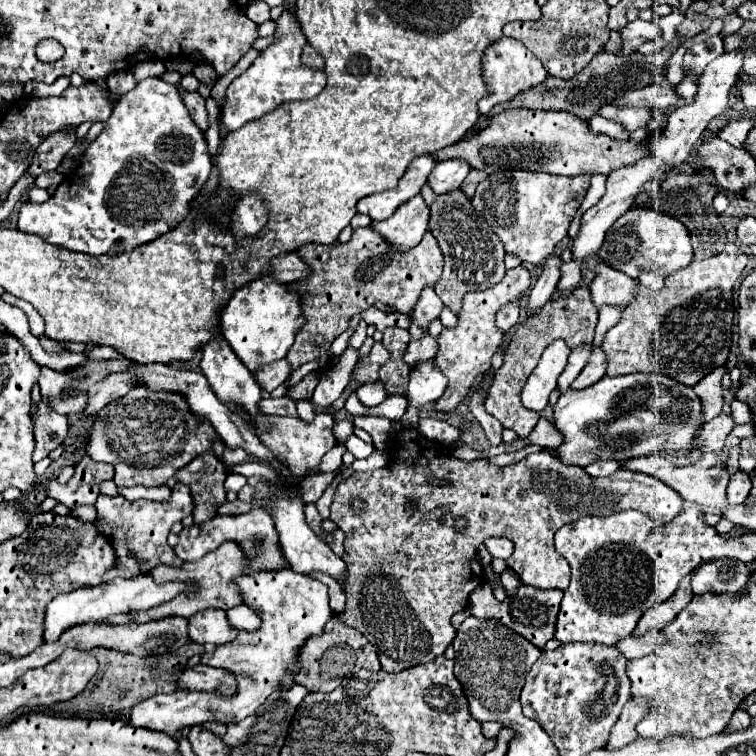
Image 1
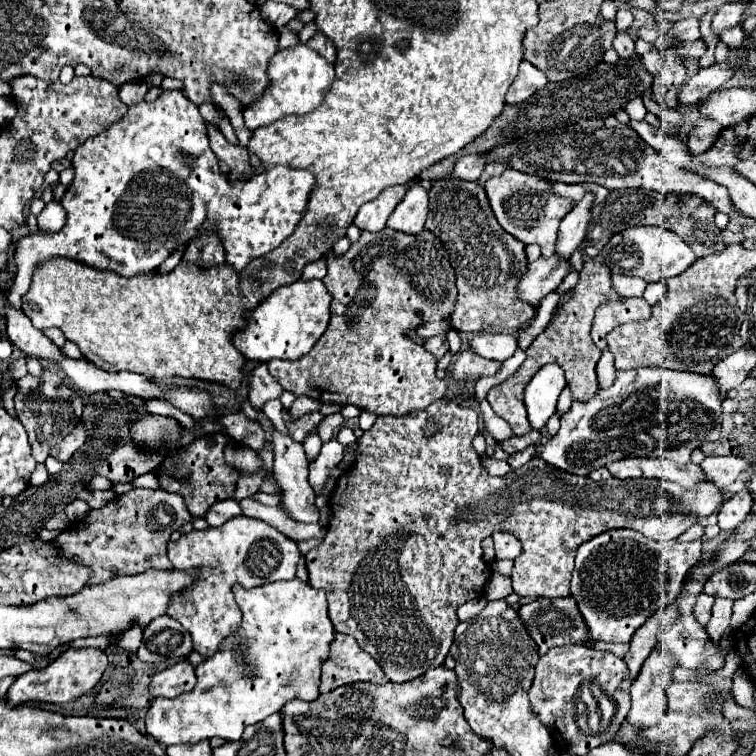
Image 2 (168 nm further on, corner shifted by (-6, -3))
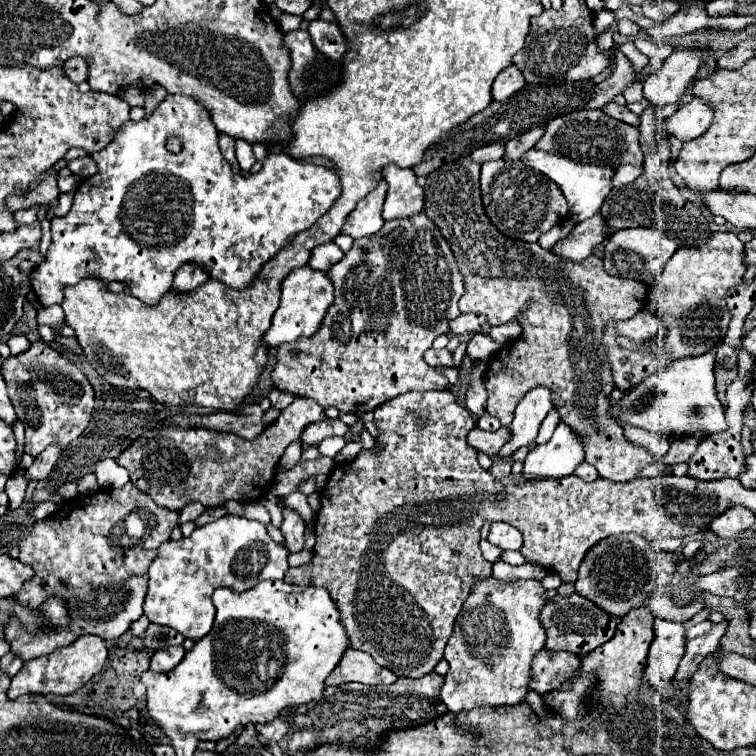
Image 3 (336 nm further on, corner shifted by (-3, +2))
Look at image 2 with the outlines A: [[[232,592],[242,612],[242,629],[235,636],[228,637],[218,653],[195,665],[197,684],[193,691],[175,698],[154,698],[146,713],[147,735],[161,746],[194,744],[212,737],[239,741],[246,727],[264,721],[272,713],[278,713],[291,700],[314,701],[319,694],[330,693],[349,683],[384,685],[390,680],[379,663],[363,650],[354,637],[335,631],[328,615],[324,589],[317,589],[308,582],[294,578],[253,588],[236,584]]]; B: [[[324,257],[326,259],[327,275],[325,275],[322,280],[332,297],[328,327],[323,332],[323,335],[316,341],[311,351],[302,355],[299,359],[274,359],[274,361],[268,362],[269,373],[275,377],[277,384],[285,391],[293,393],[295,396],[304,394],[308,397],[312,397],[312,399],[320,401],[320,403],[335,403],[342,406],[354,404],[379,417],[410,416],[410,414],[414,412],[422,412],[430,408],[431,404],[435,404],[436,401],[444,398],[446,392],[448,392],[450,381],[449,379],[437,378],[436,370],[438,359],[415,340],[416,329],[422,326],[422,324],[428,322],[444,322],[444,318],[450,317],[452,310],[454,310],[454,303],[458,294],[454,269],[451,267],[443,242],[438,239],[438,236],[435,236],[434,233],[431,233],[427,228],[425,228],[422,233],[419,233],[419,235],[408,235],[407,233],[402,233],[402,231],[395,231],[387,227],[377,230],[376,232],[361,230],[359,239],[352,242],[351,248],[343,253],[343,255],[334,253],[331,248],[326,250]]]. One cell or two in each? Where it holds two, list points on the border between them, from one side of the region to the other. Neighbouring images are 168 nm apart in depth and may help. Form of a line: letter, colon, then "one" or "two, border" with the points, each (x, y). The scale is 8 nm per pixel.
A: two, border (336, 632), (329, 643), (328, 655), (321, 664), (318, 684), (320, 693)
B: one

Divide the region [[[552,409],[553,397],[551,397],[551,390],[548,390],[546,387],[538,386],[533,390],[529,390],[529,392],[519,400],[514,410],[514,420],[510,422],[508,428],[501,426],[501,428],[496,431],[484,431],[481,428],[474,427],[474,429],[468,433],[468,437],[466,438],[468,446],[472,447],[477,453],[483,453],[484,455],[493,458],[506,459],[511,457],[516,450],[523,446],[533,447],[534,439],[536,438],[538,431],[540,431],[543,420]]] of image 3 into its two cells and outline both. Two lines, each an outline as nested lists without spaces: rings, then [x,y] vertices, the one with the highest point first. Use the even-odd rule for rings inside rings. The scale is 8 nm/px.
[[[542,386],[529,390],[519,400],[514,410],[514,420],[507,428],[509,440],[505,441],[504,446],[495,454],[495,458],[506,459],[523,446],[533,447],[543,420],[552,409],[551,390]]]
[[[501,426],[496,431],[484,431],[474,427],[466,438],[468,446],[472,447],[477,453],[495,458],[495,454],[504,446],[505,441],[509,440],[509,431],[505,426]]]

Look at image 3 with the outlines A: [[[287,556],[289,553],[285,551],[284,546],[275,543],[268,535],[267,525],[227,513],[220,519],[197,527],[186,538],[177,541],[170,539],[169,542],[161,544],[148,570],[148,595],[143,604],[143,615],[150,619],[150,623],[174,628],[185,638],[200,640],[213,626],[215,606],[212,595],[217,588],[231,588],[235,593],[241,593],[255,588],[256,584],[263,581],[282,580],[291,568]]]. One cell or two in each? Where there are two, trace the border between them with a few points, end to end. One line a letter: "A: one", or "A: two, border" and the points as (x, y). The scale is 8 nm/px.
A: one

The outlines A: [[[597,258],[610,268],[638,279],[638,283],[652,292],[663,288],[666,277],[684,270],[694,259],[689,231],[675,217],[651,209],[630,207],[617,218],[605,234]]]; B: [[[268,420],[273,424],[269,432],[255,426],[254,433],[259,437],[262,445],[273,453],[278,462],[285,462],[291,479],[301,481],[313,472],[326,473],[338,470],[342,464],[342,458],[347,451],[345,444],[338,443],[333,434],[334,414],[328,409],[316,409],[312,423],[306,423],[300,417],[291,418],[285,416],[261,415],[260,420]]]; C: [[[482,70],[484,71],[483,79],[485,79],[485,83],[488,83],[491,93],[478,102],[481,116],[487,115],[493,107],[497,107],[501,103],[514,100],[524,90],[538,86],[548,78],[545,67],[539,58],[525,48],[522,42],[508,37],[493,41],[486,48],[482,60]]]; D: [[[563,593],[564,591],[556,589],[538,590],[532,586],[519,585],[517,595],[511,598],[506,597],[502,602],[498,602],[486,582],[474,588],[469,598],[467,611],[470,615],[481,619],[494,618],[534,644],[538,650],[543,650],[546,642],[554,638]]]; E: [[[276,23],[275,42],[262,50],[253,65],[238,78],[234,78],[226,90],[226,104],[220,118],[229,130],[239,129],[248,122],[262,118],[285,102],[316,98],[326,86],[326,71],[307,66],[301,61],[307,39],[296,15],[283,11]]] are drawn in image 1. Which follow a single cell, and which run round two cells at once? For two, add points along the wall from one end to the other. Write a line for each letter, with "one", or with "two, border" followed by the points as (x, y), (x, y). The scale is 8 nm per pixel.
A: two, border (665, 277), (652, 270), (645, 270), (638, 278)
B: two, border (337, 442), (321, 458), (316, 469), (317, 471)
C: one
D: one
E: one

